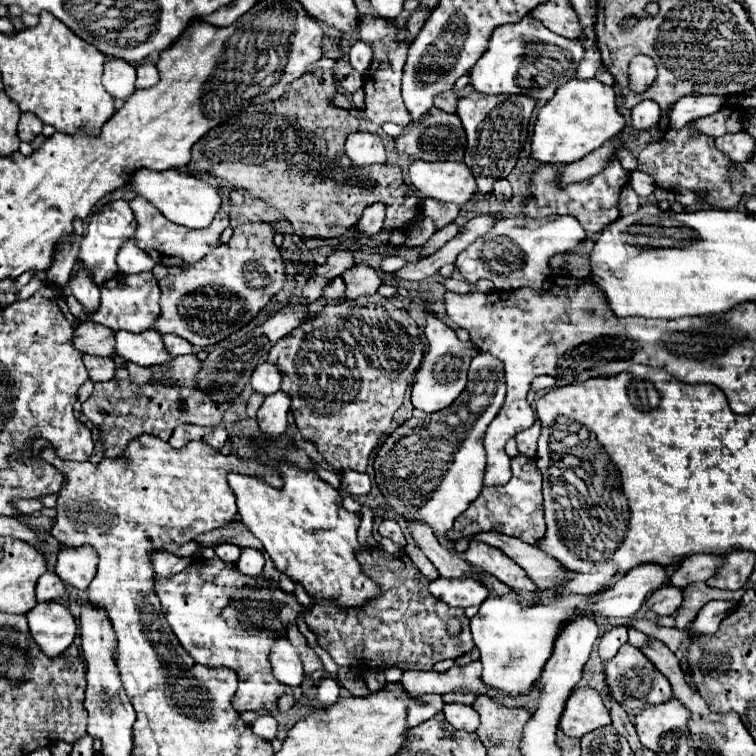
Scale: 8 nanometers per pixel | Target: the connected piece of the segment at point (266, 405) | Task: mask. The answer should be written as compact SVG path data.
M277 392L265 398L257 412L257 422L267 436L279 436L287 428L287 414L291 408L291 398L285 392Z

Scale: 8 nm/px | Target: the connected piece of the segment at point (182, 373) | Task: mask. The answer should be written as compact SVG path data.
M197 354L177 356L167 364L157 364L157 366L147 366L147 368L135 366L133 362L129 362L121 356L113 356L113 360L117 366L115 378L107 380L107 382L97 382L91 398L83 402L83 414L93 422L95 428L99 428L99 434L103 436L103 444L105 444L105 456L109 456L109 458L123 454L127 442L145 432L155 434L161 440L169 440L173 428L179 424L185 424L185 422L199 424L199 426L219 426L223 420L223 414L233 406L233 400L215 402L215 400L211 400L213 394L209 394L209 390L197 388L197 374L201 372L201 366L203 366L203 360Z

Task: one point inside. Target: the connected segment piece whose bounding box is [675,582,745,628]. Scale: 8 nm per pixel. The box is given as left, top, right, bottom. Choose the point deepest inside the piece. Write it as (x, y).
(697, 594)

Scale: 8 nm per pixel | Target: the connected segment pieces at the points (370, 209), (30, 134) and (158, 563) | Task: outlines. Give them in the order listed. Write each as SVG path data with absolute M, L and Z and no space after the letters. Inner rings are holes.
M385 204L367 206L363 216L359 218L357 232L361 232L361 234L377 234L383 228L383 222L385 222L385 210L387 210Z
M23 112L21 114L21 120L19 120L19 138L25 140L25 142L31 142L37 134L41 134L41 128L43 128L43 122L33 116L31 112Z
M161 550L161 554L153 556L153 570L159 576L173 576L173 574L181 572L187 564L189 564L187 558L179 558L167 550Z

